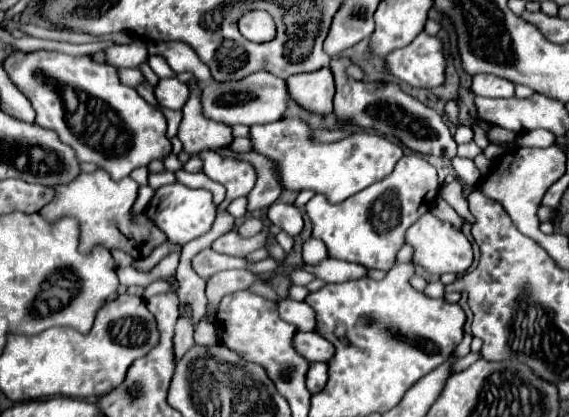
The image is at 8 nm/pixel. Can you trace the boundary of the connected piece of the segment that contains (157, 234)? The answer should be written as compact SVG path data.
M96 169L92 173L80 173L74 183L58 185L54 187L56 195L54 199L40 211L40 215L48 223L56 223L62 217L74 217L78 219L80 225L80 249L82 253L90 253L96 245L106 247L108 251L112 249L122 249L126 251L126 241L128 239L138 239L140 245L132 251L136 257L146 257L150 255L152 249L158 245L166 243L166 233L152 223L152 219L146 213L132 215L132 205L138 197L138 183L130 177L122 181L112 181L110 175L104 169Z

